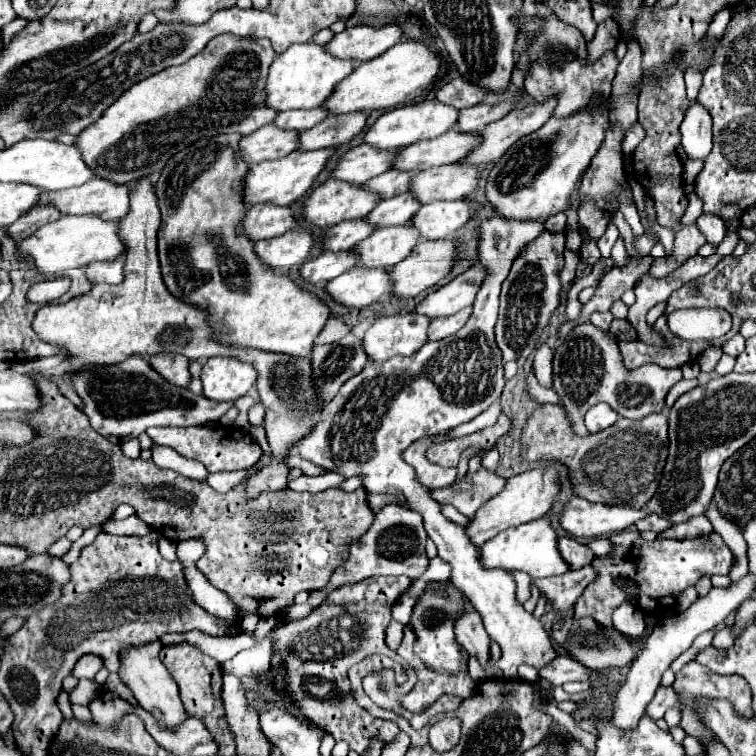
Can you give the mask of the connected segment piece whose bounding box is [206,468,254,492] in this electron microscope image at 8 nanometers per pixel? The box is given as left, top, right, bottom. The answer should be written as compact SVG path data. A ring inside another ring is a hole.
M254 468L250 470L242 470L242 472L214 472L214 474L208 474L206 482L218 490L218 492L228 492L232 486L236 486L236 482L240 482L244 476L248 476L248 472L252 472Z

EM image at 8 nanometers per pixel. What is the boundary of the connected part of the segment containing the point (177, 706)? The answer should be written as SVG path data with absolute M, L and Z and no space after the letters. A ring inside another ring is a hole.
M158 640L150 644L142 644L140 648L128 648L128 652L124 652L122 656L122 668L118 674L124 680L124 684L130 686L130 690L134 692L134 698L138 700L138 704L144 710L148 710L162 728L178 728L184 720L188 720L188 712L184 710L184 704L178 696L176 682L172 680L166 666L158 658L160 648L162 648L162 642Z

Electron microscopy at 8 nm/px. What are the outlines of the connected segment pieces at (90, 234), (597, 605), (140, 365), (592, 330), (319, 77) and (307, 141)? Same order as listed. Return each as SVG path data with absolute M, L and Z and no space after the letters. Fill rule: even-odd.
M96 214L62 216L60 220L46 224L28 240L20 242L20 256L32 256L38 272L54 274L68 268L82 268L90 262L116 260L126 252L124 242L118 236L118 222L106 222Z
M628 530L628 532L610 536L610 540L614 544L614 552L610 556L598 556L592 562L592 566L600 572L600 576L596 578L596 584L590 584L574 604L574 618L592 616L590 608L594 608L596 616L592 618L602 626L612 626L612 610L626 600L624 592L620 592L618 586L614 584L616 576L626 576L634 580L640 590L638 600L644 600L644 612L652 612L658 606L660 608L674 606L676 596L682 590L686 590L686 586L694 586L702 578L702 574L726 576L734 564L734 554L730 552L730 548L726 546L726 542L718 532L710 532L706 536L698 536L692 540L644 542L636 530Z
M130 356L124 362L108 364L108 366L96 364L96 366L84 368L84 370L68 376L68 380L74 386L76 394L84 402L82 412L88 416L90 426L100 436L104 436L108 440L116 440L118 444L128 438L138 438L142 432L146 432L152 426L200 426L206 422L218 422L218 418L222 414L226 414L226 410L232 406L232 402L214 402L204 396L192 394L188 388L180 388L180 386L170 384L142 356Z
M588 324L576 326L556 348L554 354L554 392L564 402L570 420L574 422L574 432L582 436L582 414L598 402L606 402L620 416L630 420L642 420L648 414L662 412L666 406L668 390L682 380L680 368L660 368L658 364L644 364L640 368L628 370L622 364L622 356L614 338L608 332Z
M316 42L292 44L286 52L278 54L270 66L266 82L266 104L280 112L322 106L334 94L336 86L352 74L354 66L354 60L340 60Z
M346 112L332 114L308 132L300 134L300 150L318 150L348 144L366 126L368 112Z

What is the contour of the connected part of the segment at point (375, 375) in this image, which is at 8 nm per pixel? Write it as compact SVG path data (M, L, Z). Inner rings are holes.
M494 216L488 222L480 224L480 242L478 242L478 258L480 262L488 268L488 276L476 296L474 302L474 312L460 328L458 336L448 336L444 340L436 342L426 342L420 352L414 352L412 356L392 356L386 362L372 362L368 364L360 374L352 376L340 390L338 394L326 404L326 408L320 414L320 424L314 428L310 436L306 436L298 444L298 454L326 470L338 472L346 478L350 476L362 476L364 478L364 488L372 494L392 494L398 496L404 508L418 512L424 518L424 528L428 536L434 540L438 548L438 556L446 562L452 564L452 576L450 580L470 598L474 608L480 612L484 620L484 628L488 636L500 644L502 648L502 658L496 662L498 668L504 672L504 678L516 678L516 670L520 664L534 666L536 670L542 670L548 666L554 658L558 658L556 648L552 646L548 632L540 624L534 614L524 612L524 606L516 598L516 584L512 574L504 570L488 570L480 562L480 548L470 542L466 530L462 526L456 526L442 514L442 504L432 498L432 490L426 488L422 482L418 482L416 472L412 466L402 466L402 452L416 442L418 438L434 436L448 432L450 428L470 422L478 414L482 414L492 402L496 402L506 386L504 380L504 366L502 366L502 354L500 348L496 346L494 340L494 326L496 326L496 316L498 316L498 294L500 294L500 284L508 276L510 264L520 252L520 248L536 236L544 232L544 222L546 218L534 218L534 220L508 220L504 216Z

